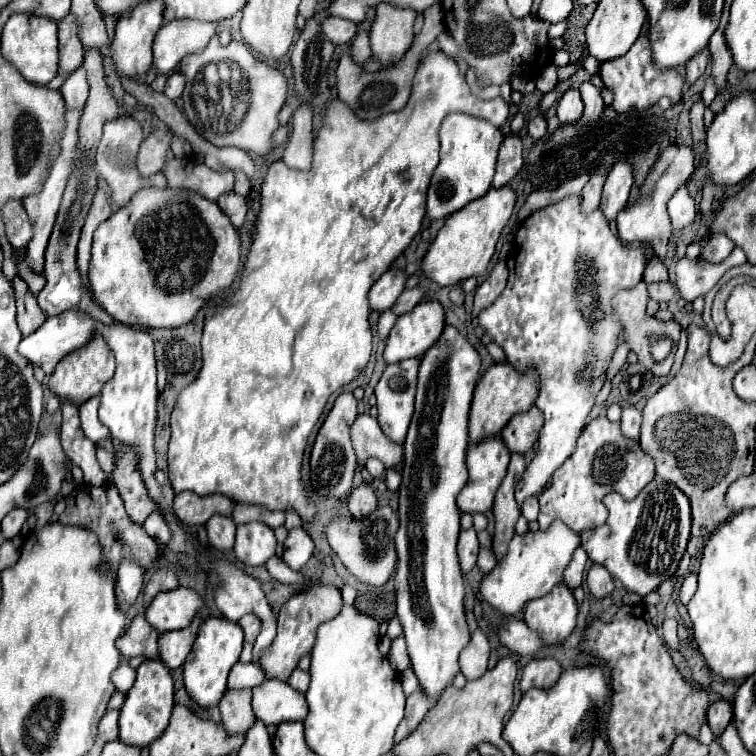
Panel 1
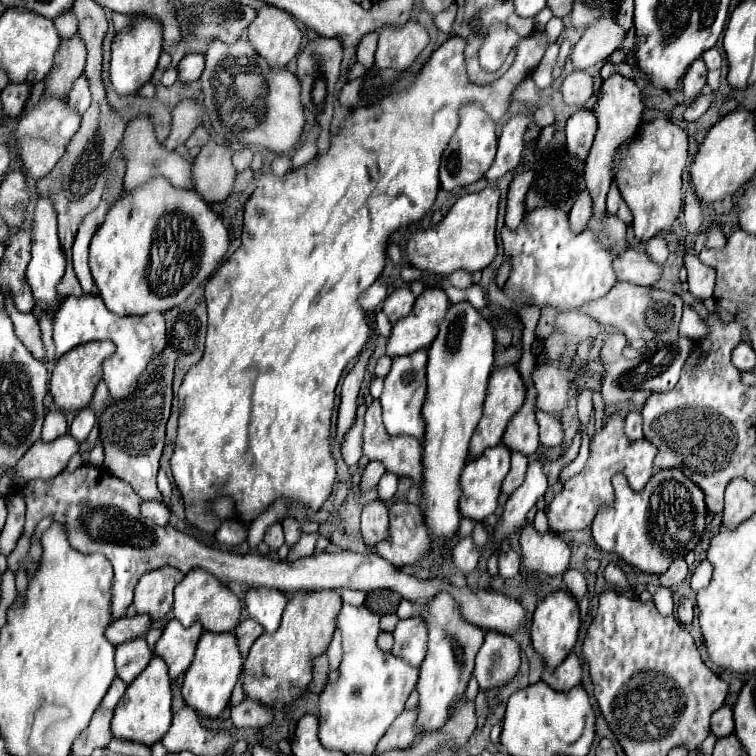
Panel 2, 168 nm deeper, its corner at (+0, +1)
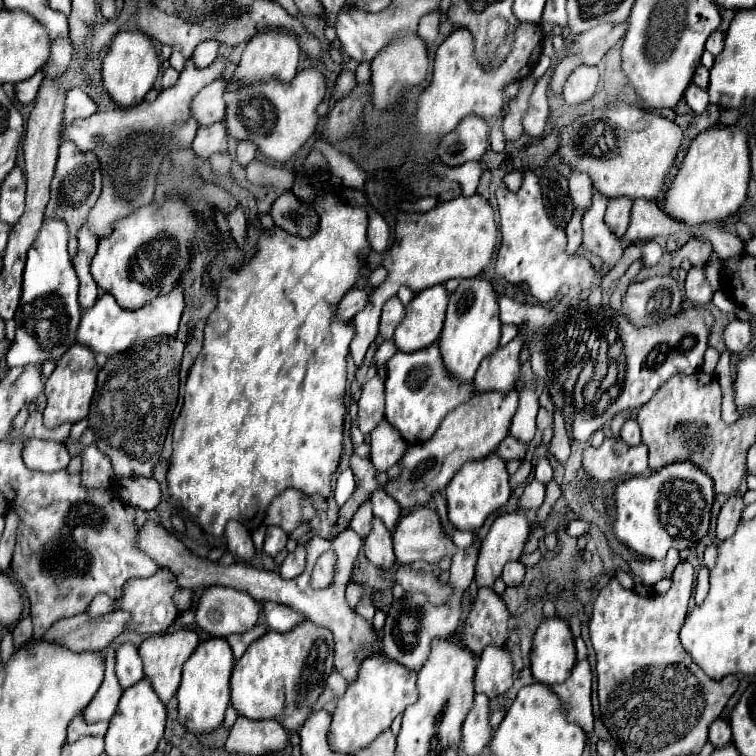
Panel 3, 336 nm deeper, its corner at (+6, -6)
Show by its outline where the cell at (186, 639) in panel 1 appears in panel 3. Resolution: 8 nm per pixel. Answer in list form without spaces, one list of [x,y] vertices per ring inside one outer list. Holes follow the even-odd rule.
[[[180,628],[172,634],[158,634],[158,636],[150,636],[140,644],[140,656],[144,660],[144,670],[146,670],[146,678],[150,680],[150,684],[154,686],[154,690],[158,692],[160,700],[164,704],[168,704],[168,700],[176,694],[178,684],[180,684],[180,674],[182,674],[182,664],[186,662],[186,658],[196,650],[198,646],[198,630],[196,628]]]

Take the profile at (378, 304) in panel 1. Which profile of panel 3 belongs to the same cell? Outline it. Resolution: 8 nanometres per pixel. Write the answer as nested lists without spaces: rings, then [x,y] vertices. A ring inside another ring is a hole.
[[[350,290],[344,294],[344,298],[340,300],[338,308],[336,308],[336,316],[342,322],[348,322],[354,318],[356,312],[360,312],[368,302],[368,292],[366,290]]]

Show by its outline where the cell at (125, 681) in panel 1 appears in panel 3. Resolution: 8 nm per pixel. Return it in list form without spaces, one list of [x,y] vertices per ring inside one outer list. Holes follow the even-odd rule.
[[[124,642],[116,648],[116,678],[122,688],[130,688],[144,678],[142,658],[138,648],[130,642]]]

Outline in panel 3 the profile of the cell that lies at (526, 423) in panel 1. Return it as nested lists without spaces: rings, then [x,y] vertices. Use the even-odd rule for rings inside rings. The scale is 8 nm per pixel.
[[[506,436],[500,446],[496,448],[496,454],[502,458],[502,460],[522,460],[524,454],[526,454],[526,444],[516,440],[514,436]]]

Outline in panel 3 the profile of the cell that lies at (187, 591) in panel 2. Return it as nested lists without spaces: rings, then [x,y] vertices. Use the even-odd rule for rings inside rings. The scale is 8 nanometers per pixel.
[[[228,586],[208,588],[196,606],[196,624],[218,638],[248,632],[260,618],[264,602]]]

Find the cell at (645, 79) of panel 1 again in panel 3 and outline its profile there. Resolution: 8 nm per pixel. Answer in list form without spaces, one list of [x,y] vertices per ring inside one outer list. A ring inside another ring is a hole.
[[[594,190],[592,196],[592,206],[584,212],[584,242],[582,250],[592,252],[606,260],[610,266],[616,266],[616,262],[622,256],[622,244],[620,240],[610,232],[610,228],[604,222],[604,210],[606,210],[608,200]]]

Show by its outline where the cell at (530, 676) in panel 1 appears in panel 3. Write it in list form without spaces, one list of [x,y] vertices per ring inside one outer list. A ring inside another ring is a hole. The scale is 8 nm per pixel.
[[[588,660],[576,662],[572,676],[552,686],[554,694],[560,698],[568,720],[576,722],[590,736],[594,732],[594,714],[592,714],[592,670]]]

